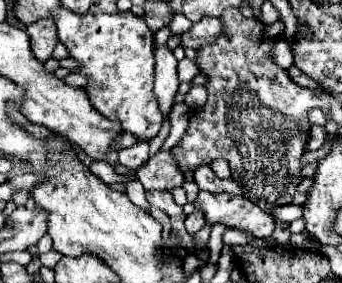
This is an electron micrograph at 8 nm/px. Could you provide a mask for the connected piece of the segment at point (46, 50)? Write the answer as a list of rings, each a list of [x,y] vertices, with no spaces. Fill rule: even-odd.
[[[42,19],[36,21],[32,25],[26,27],[26,33],[30,35],[30,45],[32,45],[32,53],[34,57],[44,63],[52,57],[52,49],[58,43],[58,35],[56,35],[56,27],[54,23],[50,23],[50,19]]]

